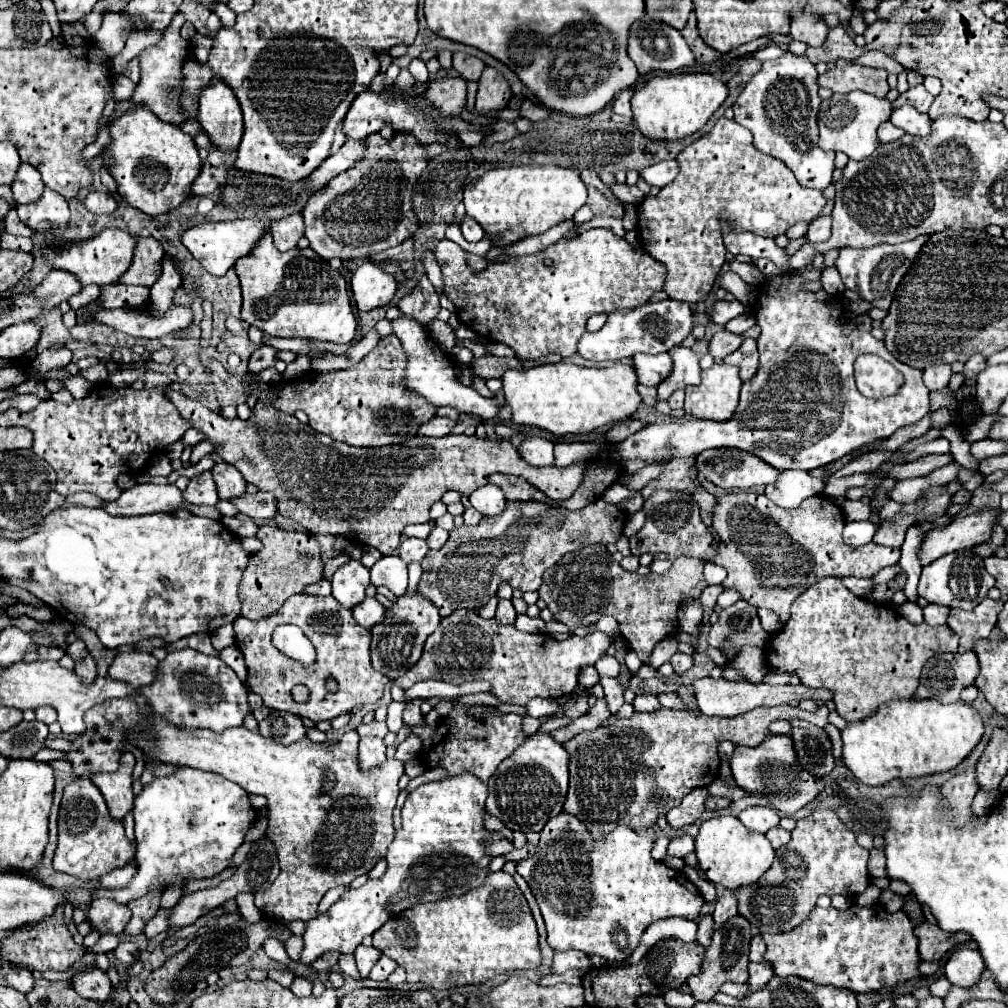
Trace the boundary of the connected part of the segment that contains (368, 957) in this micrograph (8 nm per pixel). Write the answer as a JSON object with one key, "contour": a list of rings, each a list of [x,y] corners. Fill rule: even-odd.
{"contour":[[[359,945],[359,947],[355,949],[355,961],[357,961],[359,975],[361,975],[361,977],[369,977],[369,971],[371,971],[371,967],[377,963],[379,957],[381,957],[381,951],[379,951],[379,949]]]}

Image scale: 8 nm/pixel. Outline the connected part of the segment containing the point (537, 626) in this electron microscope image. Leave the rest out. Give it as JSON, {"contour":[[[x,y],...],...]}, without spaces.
{"contour":[[[517,615],[515,627],[525,633],[545,633],[545,621],[543,619],[531,619],[527,615]]]}

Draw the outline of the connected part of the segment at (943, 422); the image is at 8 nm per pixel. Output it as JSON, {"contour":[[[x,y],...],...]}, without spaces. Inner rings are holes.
{"contour":[[[942,408],[932,414],[931,426],[933,428],[943,428],[949,424],[951,424],[951,418],[947,408]]]}

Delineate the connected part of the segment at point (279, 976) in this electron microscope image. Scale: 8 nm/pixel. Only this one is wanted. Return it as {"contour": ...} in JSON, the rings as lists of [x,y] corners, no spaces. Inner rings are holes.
{"contour":[[[271,969],[269,971],[269,979],[281,983],[283,987],[289,987],[293,983],[293,979],[295,979],[295,973],[293,971],[277,971],[277,969]]]}

